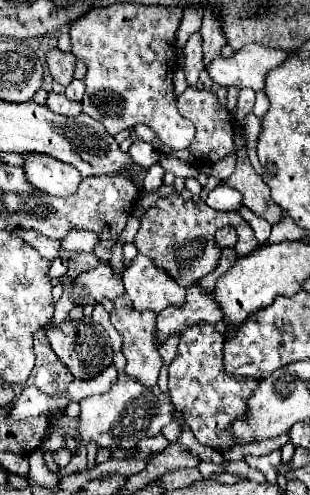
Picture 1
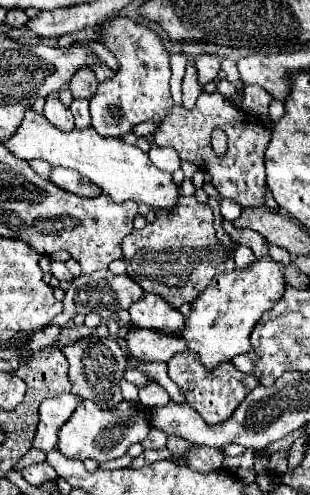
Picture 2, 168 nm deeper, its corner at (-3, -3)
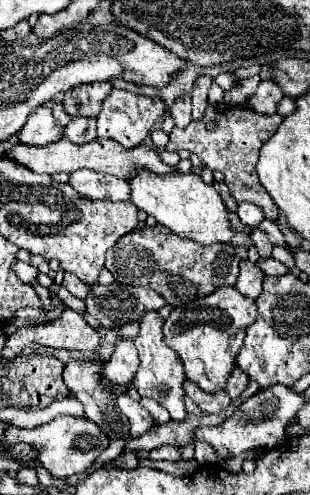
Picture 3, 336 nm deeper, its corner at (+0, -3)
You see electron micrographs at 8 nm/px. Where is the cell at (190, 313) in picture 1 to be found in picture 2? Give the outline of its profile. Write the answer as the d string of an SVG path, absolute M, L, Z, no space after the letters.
M139 328L137 332L125 334L127 348L137 360L163 360L167 362L175 352L189 350L183 336L165 334L159 330Z

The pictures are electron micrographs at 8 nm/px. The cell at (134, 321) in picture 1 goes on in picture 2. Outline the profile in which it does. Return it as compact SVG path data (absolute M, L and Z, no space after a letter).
M149 382L139 388L139 400L149 406L165 406L169 404L169 394L157 382Z

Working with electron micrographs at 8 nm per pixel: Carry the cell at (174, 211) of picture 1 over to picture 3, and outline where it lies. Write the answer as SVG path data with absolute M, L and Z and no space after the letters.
M160 224L132 230L130 234L122 236L106 254L106 268L116 278L118 284L152 288L160 296L168 298L168 304L172 306L180 306L180 302L192 302L196 298L204 298L212 294L212 290L216 288L234 286L234 284L238 286L240 294L256 300L262 290L264 274L254 262L244 260L238 276L238 264L240 258L234 246L224 246L224 244L196 246L196 242L188 238L180 238L178 234L174 234L172 230Z

